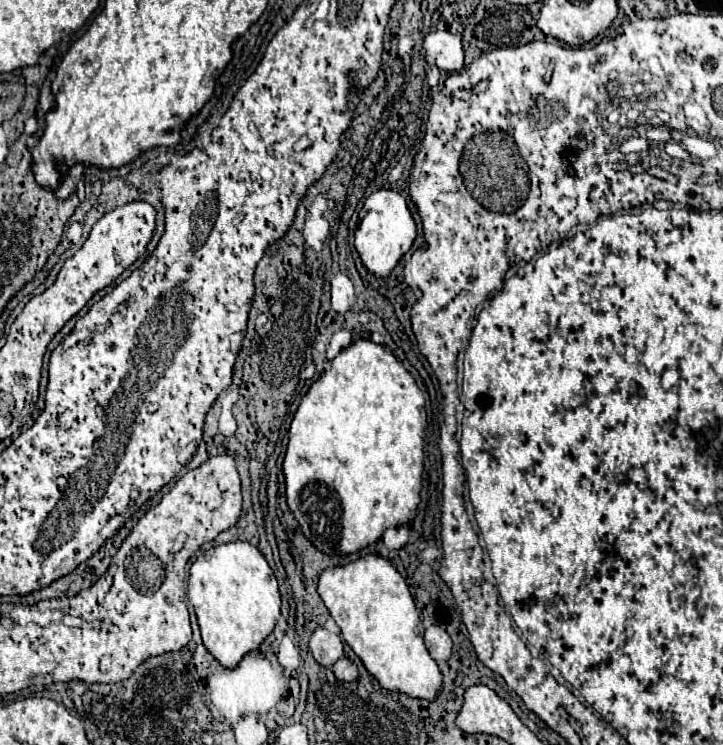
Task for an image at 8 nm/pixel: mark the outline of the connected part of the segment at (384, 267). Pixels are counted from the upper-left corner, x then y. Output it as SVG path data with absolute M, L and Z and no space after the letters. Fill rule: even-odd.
M388 188L376 190L362 206L364 214L360 216L356 234L354 234L354 246L358 250L358 256L362 264L378 278L386 278L398 260L412 248L412 242L416 238L416 222L410 216L410 210L406 206L406 200Z

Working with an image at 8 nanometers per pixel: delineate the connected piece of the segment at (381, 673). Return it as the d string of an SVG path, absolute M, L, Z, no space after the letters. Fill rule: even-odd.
M368 554L348 566L326 570L318 592L340 626L344 642L356 652L366 670L386 690L396 690L420 700L436 700L442 690L442 672L424 646L424 626L412 594L398 570L378 554Z

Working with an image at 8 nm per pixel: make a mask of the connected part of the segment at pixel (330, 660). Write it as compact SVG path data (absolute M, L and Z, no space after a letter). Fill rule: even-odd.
M318 626L310 638L310 652L314 660L324 668L332 668L344 656L342 640L322 626Z

